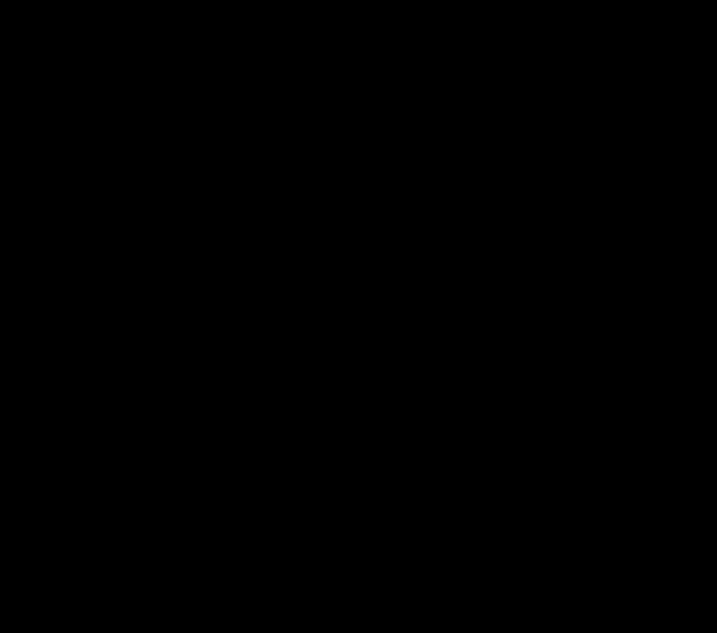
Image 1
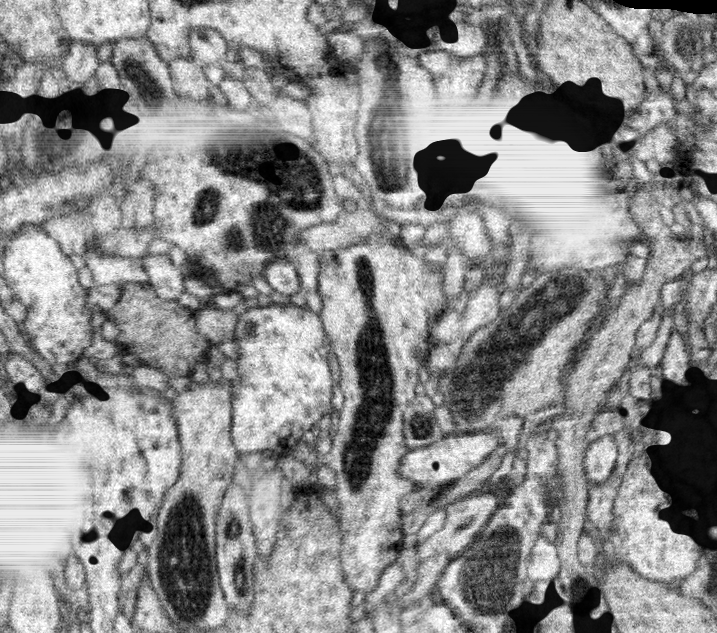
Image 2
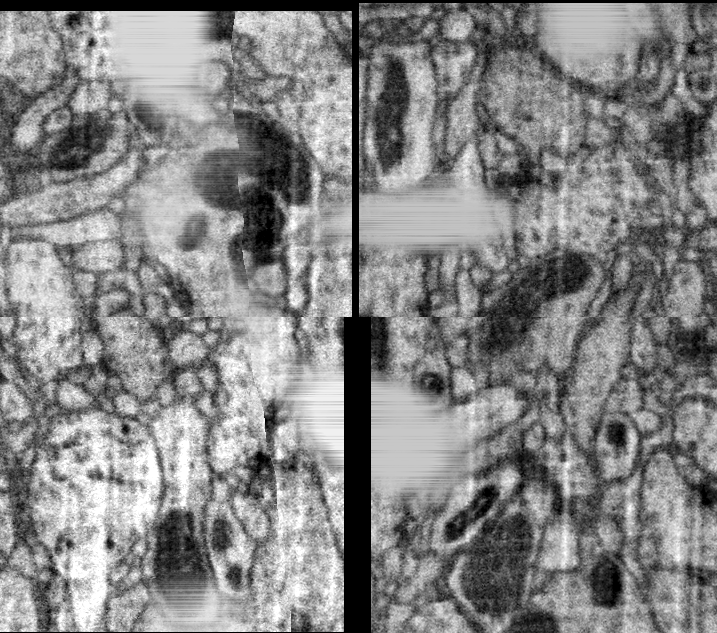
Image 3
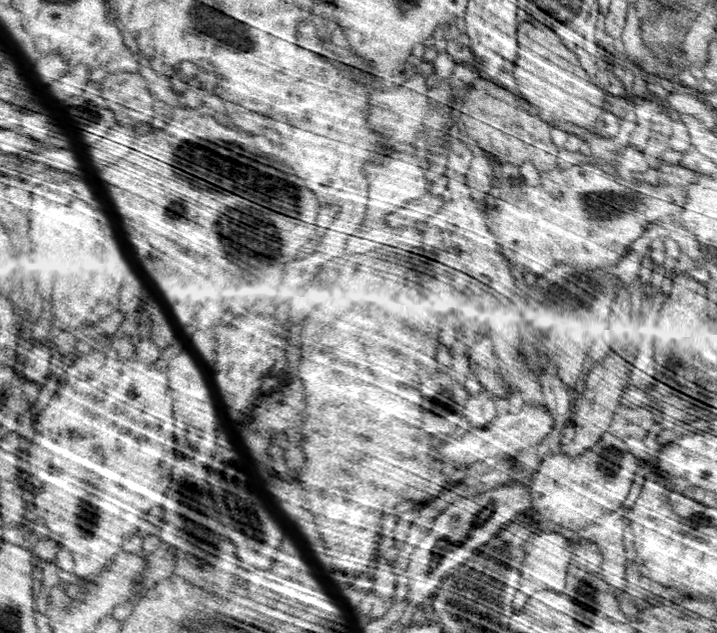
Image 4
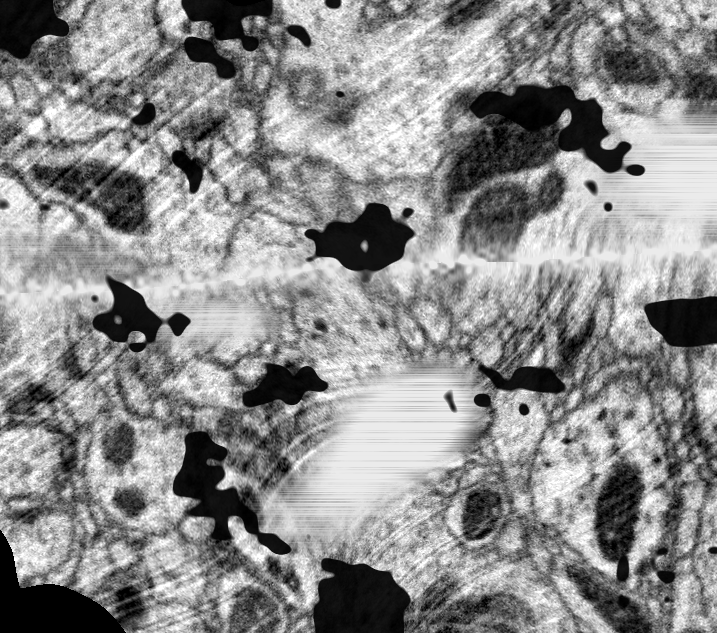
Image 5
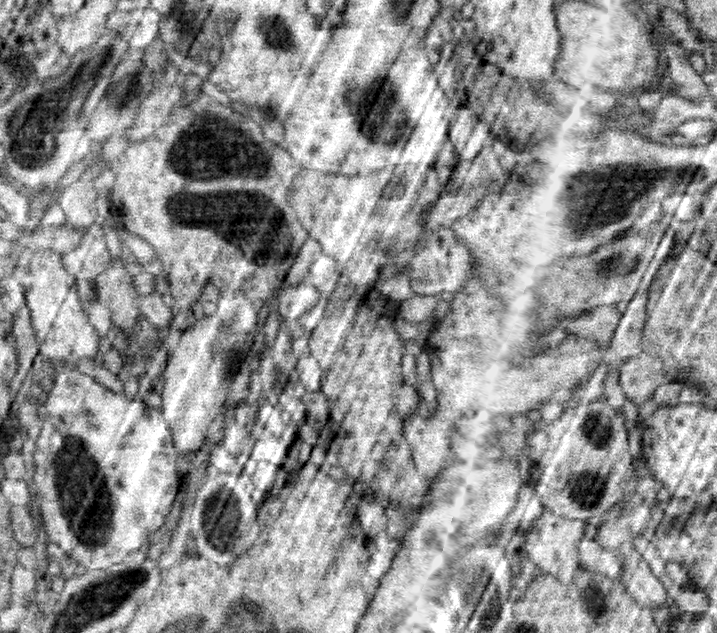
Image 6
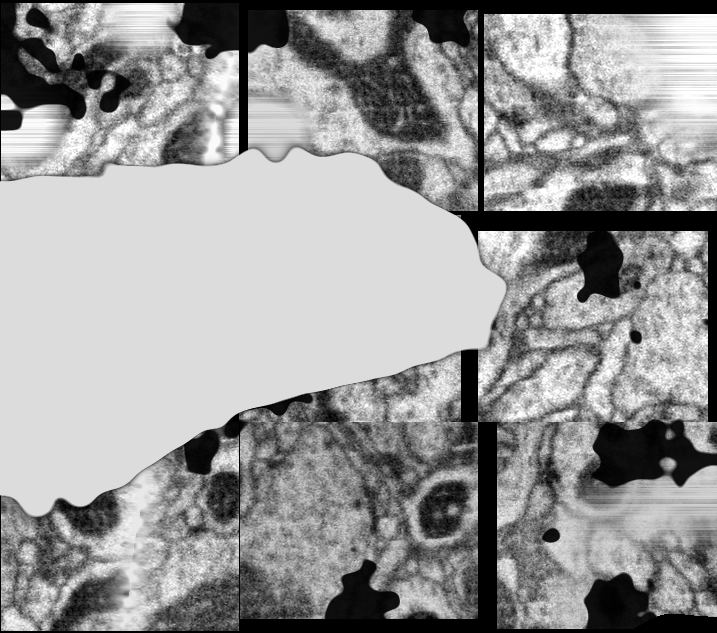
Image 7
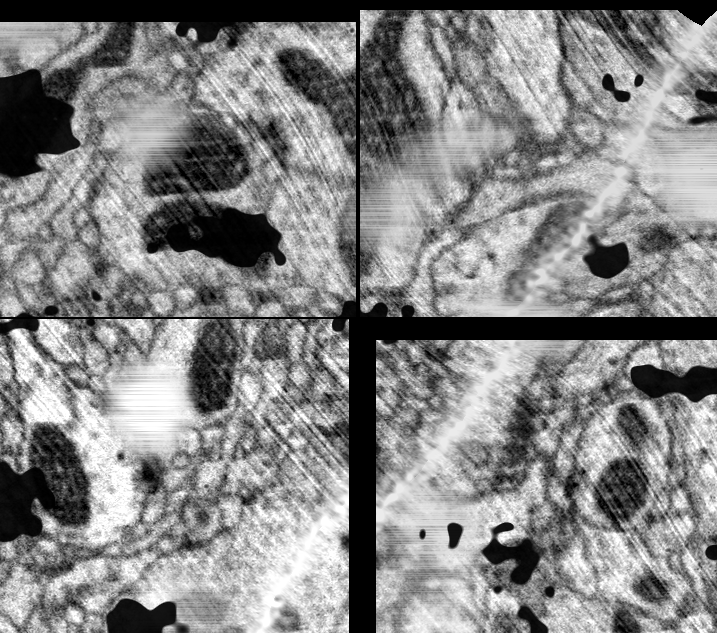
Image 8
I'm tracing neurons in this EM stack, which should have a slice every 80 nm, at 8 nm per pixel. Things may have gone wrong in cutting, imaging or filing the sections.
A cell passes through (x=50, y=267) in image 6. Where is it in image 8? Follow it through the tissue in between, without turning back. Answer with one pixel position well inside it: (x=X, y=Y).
(x=61, y=339)

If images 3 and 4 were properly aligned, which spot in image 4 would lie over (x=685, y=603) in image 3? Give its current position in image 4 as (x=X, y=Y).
(x=665, y=625)

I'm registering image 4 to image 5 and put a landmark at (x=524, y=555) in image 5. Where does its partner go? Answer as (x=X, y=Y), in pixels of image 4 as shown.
(x=185, y=556)

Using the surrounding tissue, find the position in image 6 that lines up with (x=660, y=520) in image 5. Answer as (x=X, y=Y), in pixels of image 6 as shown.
(x=47, y=515)

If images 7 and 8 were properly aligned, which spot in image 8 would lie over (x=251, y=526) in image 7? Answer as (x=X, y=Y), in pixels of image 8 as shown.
(x=232, y=560)

